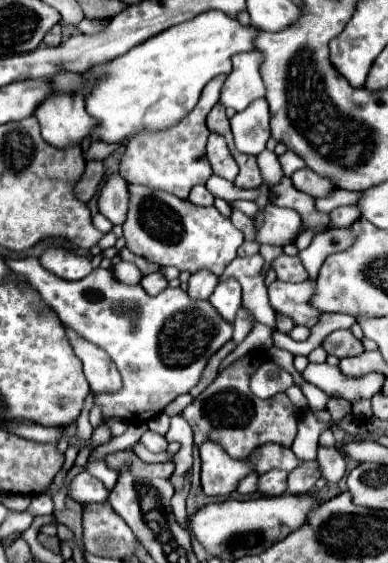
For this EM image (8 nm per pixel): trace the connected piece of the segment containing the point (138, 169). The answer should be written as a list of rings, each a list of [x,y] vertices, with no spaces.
[[[224,75],[212,79],[200,95],[198,105],[176,125],[160,131],[142,131],[126,143],[126,153],[120,163],[120,175],[128,183],[140,183],[154,189],[168,191],[180,199],[188,199],[188,193],[194,185],[206,183],[212,175],[212,167],[206,159],[206,139],[210,131],[206,129],[206,115],[218,103],[220,89],[224,85]]]

